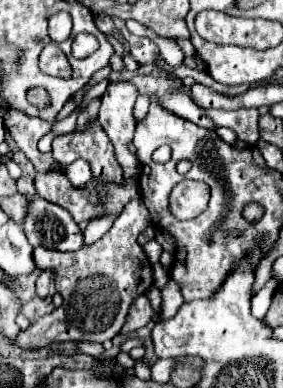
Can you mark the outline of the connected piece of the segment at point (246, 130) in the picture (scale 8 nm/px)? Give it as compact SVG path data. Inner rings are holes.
M238 108L234 112L226 112L226 110L206 110L208 118L214 122L216 128L226 126L230 130L234 130L234 134L244 140L246 144L254 146L258 136L258 110L256 108Z

